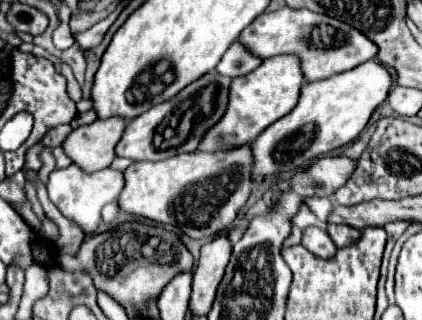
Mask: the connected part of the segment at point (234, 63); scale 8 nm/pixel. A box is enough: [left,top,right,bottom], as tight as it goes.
[217,40,263,78]

